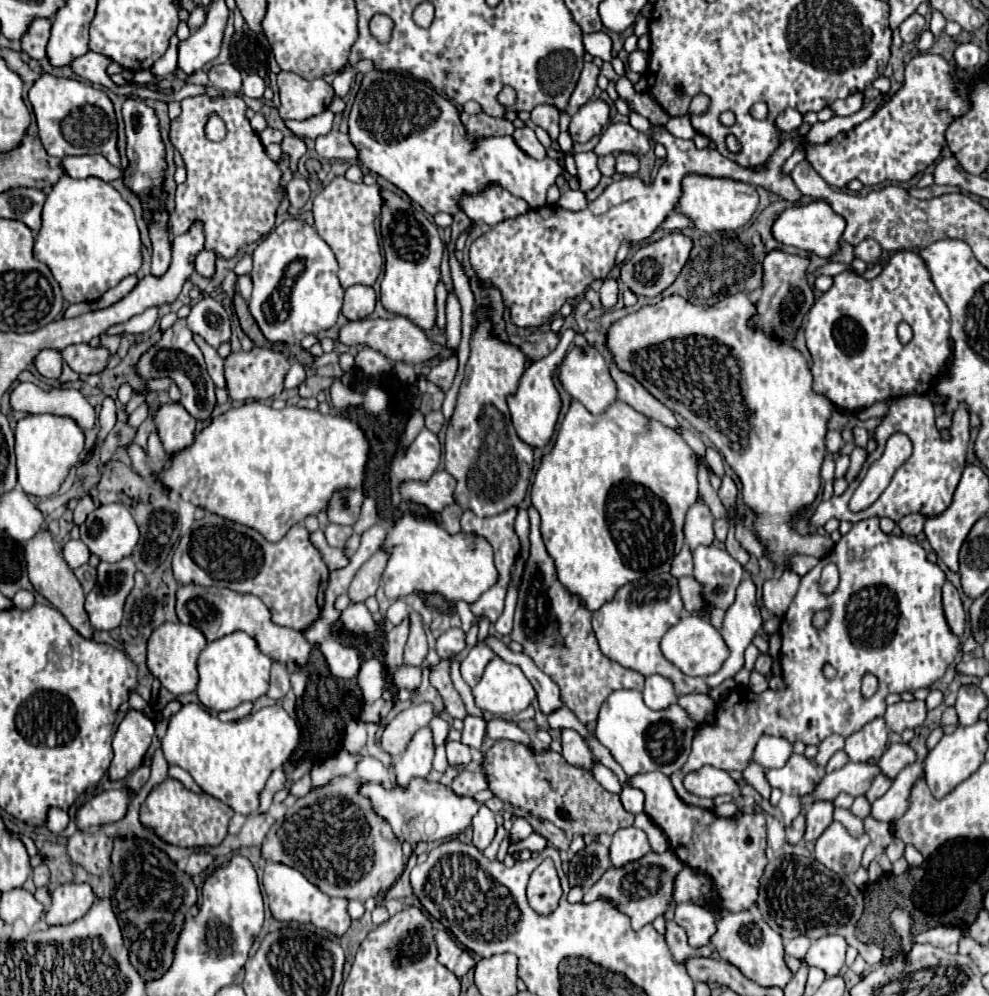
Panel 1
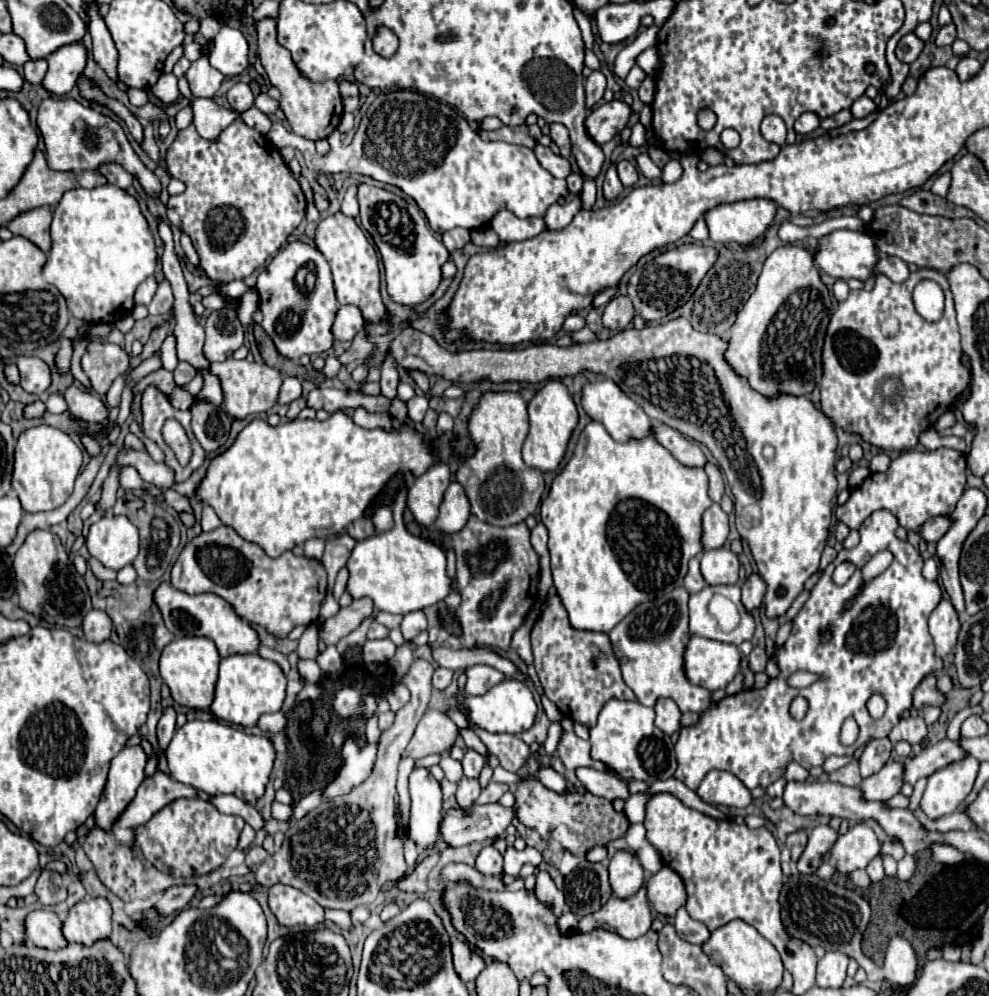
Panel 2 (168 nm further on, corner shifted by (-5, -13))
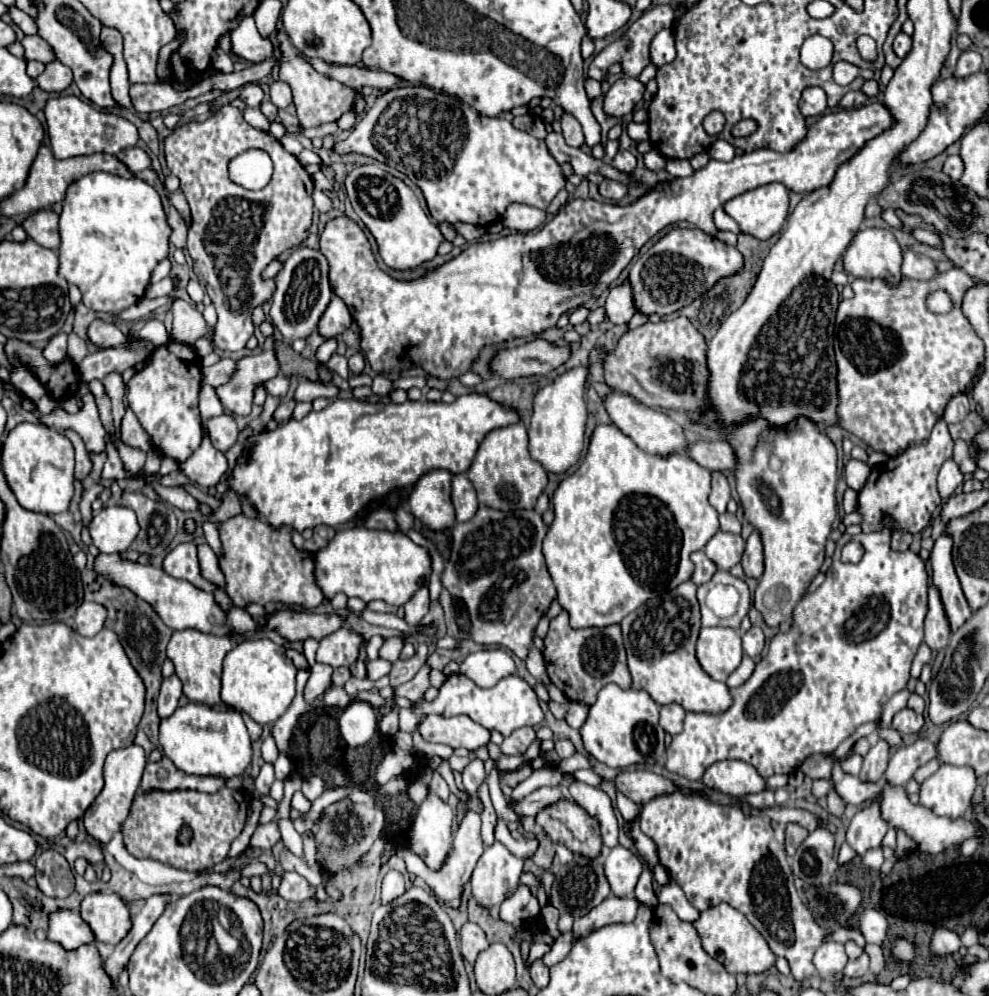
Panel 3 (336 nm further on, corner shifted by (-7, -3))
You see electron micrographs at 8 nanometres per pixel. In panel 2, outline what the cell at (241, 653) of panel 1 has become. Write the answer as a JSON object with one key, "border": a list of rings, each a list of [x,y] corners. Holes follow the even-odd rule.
{"border":[[[235,654],[221,660],[211,712],[227,724],[251,728],[257,724],[261,714],[281,710],[285,690],[287,690],[287,676],[277,662],[265,660],[259,654]]]}

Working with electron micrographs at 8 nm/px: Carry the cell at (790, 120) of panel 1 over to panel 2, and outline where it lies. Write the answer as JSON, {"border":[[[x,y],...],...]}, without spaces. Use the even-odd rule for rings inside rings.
{"border":[[[803,112],[797,120],[795,120],[795,130],[797,134],[809,134],[815,128],[819,128],[819,116],[815,112]]]}

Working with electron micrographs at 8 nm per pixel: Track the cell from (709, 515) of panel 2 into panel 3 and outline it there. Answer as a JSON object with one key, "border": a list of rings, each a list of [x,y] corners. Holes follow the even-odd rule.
{"border":[[[713,472],[713,490],[709,494],[709,504],[719,512],[723,514],[725,512],[725,506],[731,498],[731,492],[729,492],[729,484],[727,484],[727,478],[721,474],[721,472]]]}

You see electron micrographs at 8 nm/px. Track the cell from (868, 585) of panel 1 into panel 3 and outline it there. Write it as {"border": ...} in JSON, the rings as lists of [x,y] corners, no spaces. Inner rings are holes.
{"border":[[[885,518],[883,522],[883,528],[881,530],[875,530],[875,532],[869,532],[869,534],[859,534],[859,536],[849,536],[845,534],[839,542],[837,542],[837,550],[833,554],[833,564],[831,568],[827,570],[825,574],[825,582],[809,596],[805,596],[793,610],[793,622],[789,626],[789,630],[785,634],[775,634],[769,642],[769,650],[767,654],[763,656],[763,660],[755,666],[755,672],[753,676],[739,688],[731,688],[731,696],[733,696],[733,704],[721,712],[721,714],[705,714],[705,712],[687,712],[685,714],[685,722],[683,722],[683,732],[681,734],[675,734],[673,736],[673,742],[669,744],[667,748],[667,762],[665,762],[665,768],[671,770],[671,772],[677,772],[689,780],[701,780],[703,772],[707,766],[711,766],[713,762],[719,762],[719,760],[727,760],[727,758],[733,758],[733,760],[743,760],[751,766],[757,768],[757,772],[767,778],[767,776],[773,776],[773,774],[791,774],[807,756],[811,754],[831,754],[845,738],[849,738],[857,726],[865,724],[865,722],[875,722],[879,720],[881,716],[881,706],[891,698],[895,696],[897,692],[905,690],[907,682],[909,682],[909,670],[911,670],[911,662],[919,650],[919,646],[923,644],[923,620],[927,616],[927,588],[929,588],[929,572],[927,572],[927,566],[923,562],[923,558],[913,552],[913,550],[905,550],[905,552],[895,552],[889,548],[889,542],[891,542],[891,532],[893,532],[893,524],[895,520],[891,522],[889,518]],[[849,540],[859,540],[861,546],[865,548],[865,554],[861,558],[861,562],[857,564],[843,564],[839,560],[841,556],[841,548],[845,542]]]}

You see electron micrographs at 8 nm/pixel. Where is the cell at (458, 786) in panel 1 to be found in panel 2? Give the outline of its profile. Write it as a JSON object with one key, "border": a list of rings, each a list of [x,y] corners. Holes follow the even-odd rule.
{"border":[[[491,782],[479,796],[477,804],[487,804],[487,802],[499,802],[499,798],[507,792],[507,784],[497,784],[497,782]]]}

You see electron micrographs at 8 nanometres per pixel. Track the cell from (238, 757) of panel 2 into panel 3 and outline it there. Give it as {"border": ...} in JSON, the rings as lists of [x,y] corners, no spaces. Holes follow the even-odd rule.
{"border":[[[187,704],[161,720],[159,744],[165,756],[185,774],[233,778],[251,764],[251,738],[239,712],[227,712],[205,704]]]}

